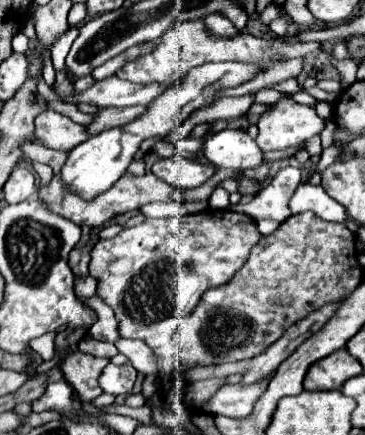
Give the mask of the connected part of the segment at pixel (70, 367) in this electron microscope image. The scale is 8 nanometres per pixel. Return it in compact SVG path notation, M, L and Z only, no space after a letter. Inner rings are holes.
M77 350L65 356L65 360L61 362L61 372L63 372L65 382L73 386L79 398L83 402L91 402L93 398L103 394L97 380L107 364L109 364L107 358L97 358L97 356Z

